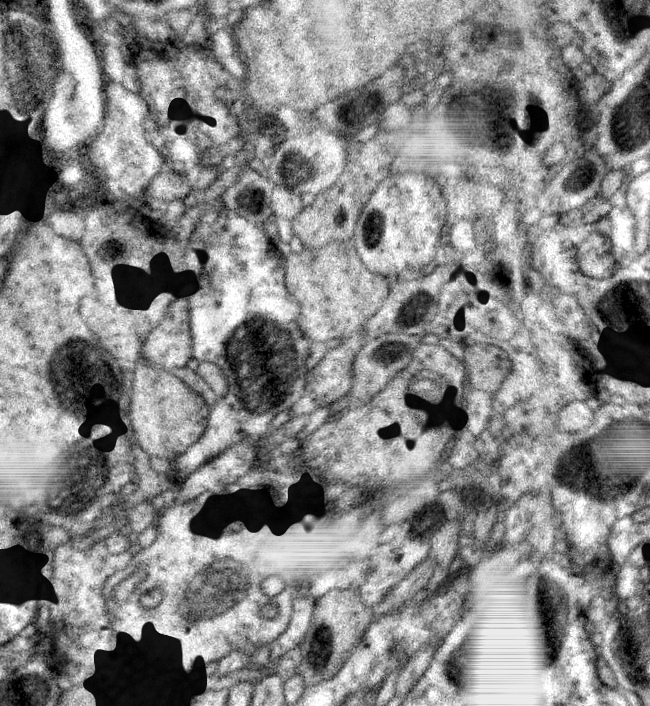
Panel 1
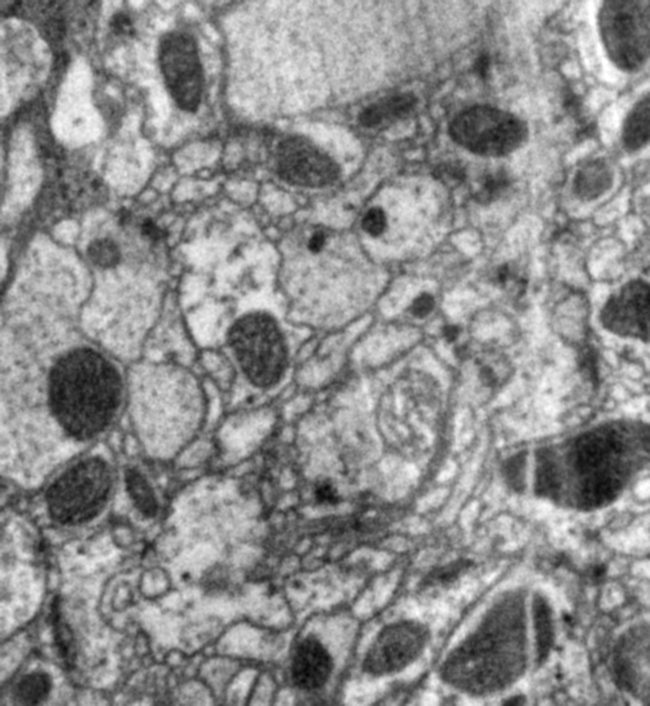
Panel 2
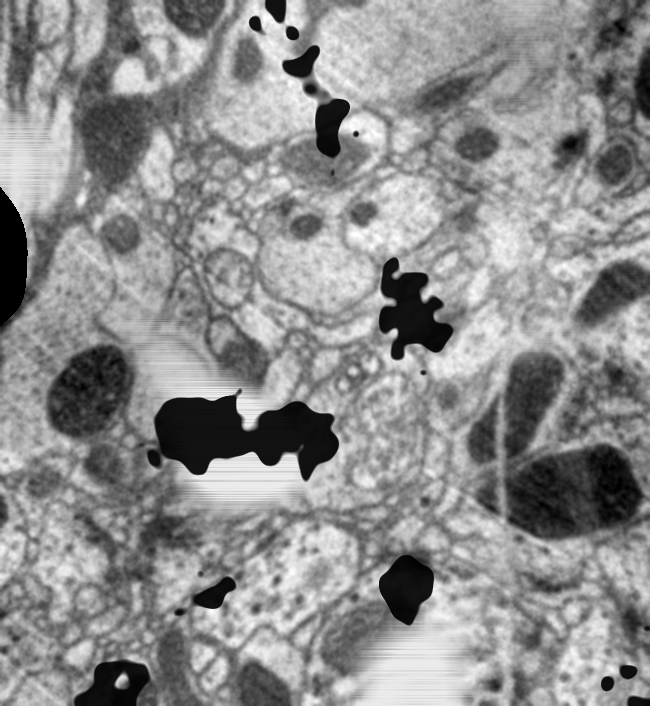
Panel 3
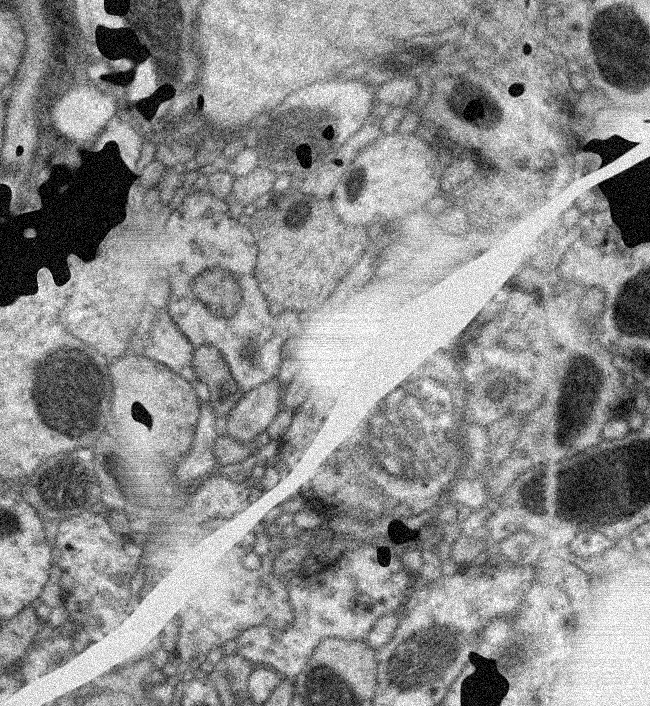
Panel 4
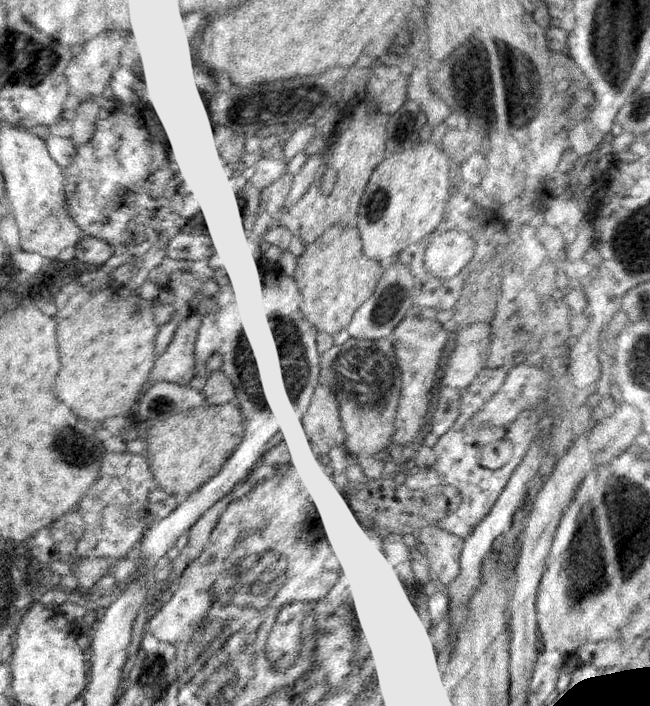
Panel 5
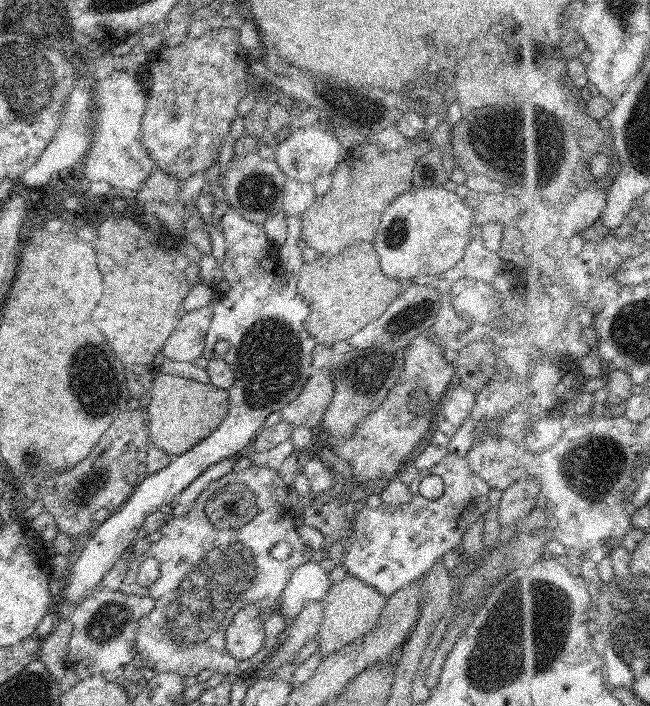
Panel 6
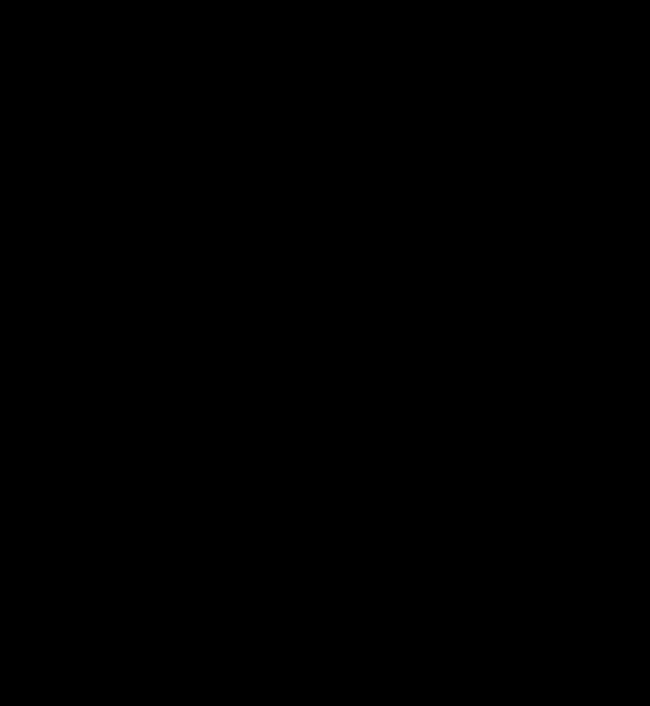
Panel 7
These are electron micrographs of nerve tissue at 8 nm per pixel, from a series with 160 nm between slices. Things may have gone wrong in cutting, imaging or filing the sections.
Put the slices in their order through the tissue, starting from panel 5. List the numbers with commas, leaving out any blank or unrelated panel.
5, 6, 1, 2, 4, 3

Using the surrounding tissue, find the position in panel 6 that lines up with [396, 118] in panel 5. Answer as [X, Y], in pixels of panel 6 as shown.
[422, 165]

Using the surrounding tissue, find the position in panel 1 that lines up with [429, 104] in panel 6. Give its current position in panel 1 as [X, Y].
[414, 84]

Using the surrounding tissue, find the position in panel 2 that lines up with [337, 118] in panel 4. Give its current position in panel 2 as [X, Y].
[344, 148]

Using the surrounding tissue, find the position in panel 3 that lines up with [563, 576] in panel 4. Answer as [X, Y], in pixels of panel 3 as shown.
[529, 587]

